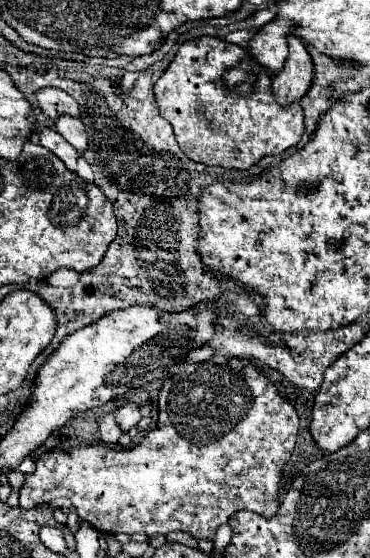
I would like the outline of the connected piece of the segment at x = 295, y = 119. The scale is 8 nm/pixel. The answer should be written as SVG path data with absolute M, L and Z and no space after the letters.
M206 36L206 38L190 40L190 42L184 42L184 44L180 46L180 50L178 50L176 56L174 56L174 60L172 60L170 66L166 68L166 72L164 72L164 74L160 76L160 80L154 84L154 94L156 94L156 102L158 102L158 108L160 108L160 116L166 118L166 120L172 124L180 148L182 148L182 152L184 152L190 160L202 162L202 164L206 164L206 166L222 166L222 168L234 168L234 170L248 170L248 168L254 166L260 158L282 154L284 150L288 150L288 148L292 148L292 146L296 146L296 144L300 142L300 138L302 138L302 134L304 134L304 110L300 108L300 104L294 104L294 106L280 106L280 104L276 104L276 102L274 102L274 96L272 96L272 88L270 88L270 86L272 86L272 78L270 78L268 72L260 70L260 66L256 66L258 78L256 78L256 82L254 82L254 92L252 92L250 96L238 96L234 90L228 90L228 88L224 86L224 82L222 82L222 72L228 70L228 68L232 68L232 66L236 66L236 64L238 64L240 60L244 60L244 58L248 58L246 50L242 50L242 48L236 46L236 44L228 44L228 42L224 42L224 40L218 40L218 38L208 38L208 36Z

